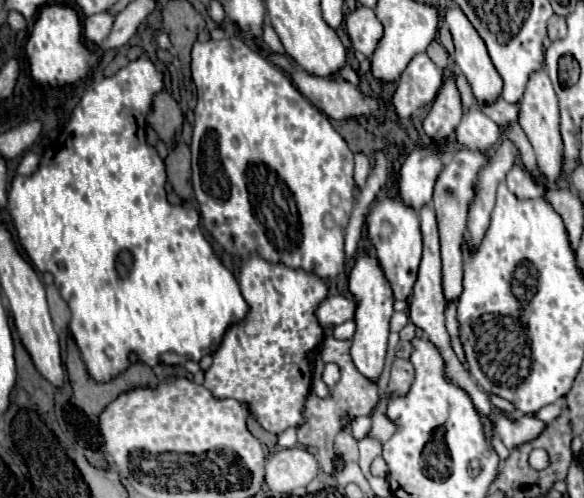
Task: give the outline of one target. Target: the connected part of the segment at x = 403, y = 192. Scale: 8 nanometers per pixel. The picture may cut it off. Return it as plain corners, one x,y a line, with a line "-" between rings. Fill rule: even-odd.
424,147
412,151
398,171
398,195
404,205
420,211
432,201
432,187
442,169
438,147

